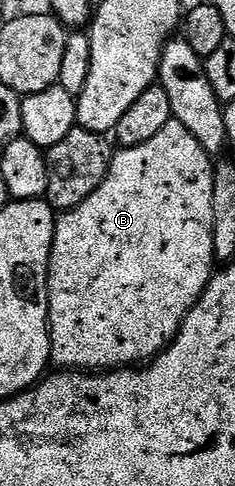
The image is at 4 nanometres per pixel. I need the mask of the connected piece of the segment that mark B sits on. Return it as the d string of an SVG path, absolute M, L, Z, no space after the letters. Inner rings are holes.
M172 120L145 144L125 146L111 155L109 172L101 180L101 188L89 196L77 208L60 213L55 220L55 235L51 249L51 271L47 277L47 299L49 316L47 324L51 328L51 356L56 367L80 372L106 372L134 367L136 364L150 363L151 359L164 353L177 336L185 316L197 304L205 292L217 263L213 252L213 165L212 155L197 144L197 139L185 129L185 124Z

